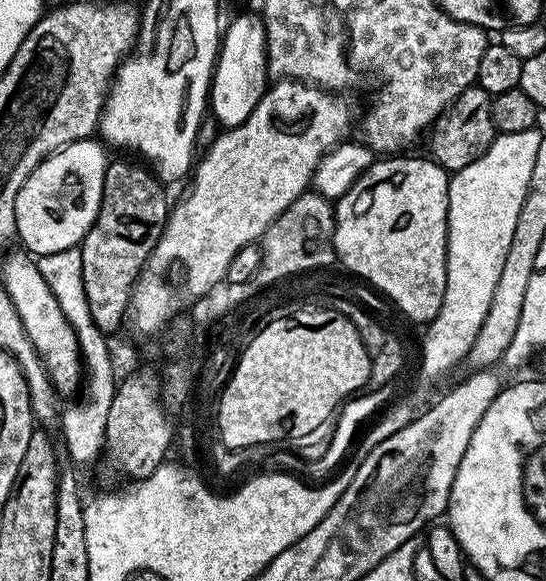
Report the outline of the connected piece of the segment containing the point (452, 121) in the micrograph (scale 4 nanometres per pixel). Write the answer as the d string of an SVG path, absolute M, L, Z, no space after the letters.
M474 84L466 88L466 92L462 92L455 102L440 113L427 135L433 162L437 162L444 170L455 172L466 168L466 164L474 164L474 160L478 160L482 152L490 148L497 135L494 120L490 116L492 99L493 95L487 94L481 86Z

